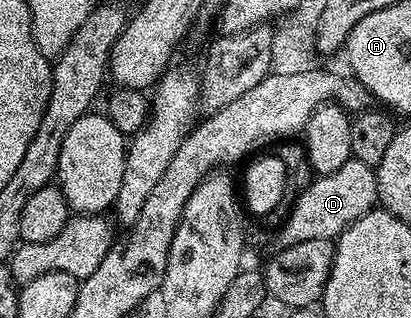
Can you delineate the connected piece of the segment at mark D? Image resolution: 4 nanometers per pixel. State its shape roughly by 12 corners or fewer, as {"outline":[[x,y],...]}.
{"outline":[[347,160],[302,190],[279,247],[332,240],[377,207],[376,169]]}

